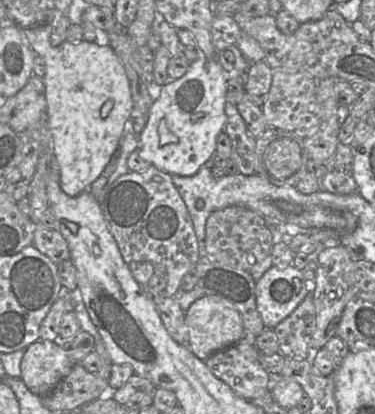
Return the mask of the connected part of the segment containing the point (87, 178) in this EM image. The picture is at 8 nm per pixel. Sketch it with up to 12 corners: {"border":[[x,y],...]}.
{"border":[[21,30],[45,63],[60,187],[87,191],[124,135],[133,101],[109,45],[52,46]]}

